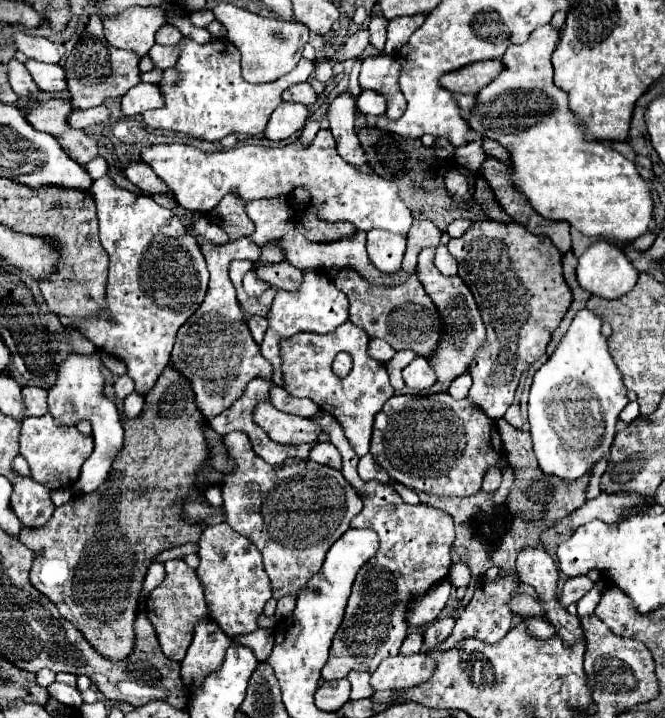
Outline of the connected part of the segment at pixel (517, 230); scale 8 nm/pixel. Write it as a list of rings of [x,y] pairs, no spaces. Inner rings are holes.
[[[493,220],[473,222],[471,228],[461,238],[449,240],[449,252],[457,258],[459,276],[465,280],[471,294],[475,296],[475,302],[481,312],[481,320],[487,328],[487,338],[483,346],[477,350],[467,370],[473,378],[469,396],[477,402],[481,410],[485,410],[489,418],[497,420],[513,404],[513,396],[519,386],[519,378],[523,370],[545,354],[545,348],[551,340],[551,332],[559,326],[565,312],[569,310],[573,294],[563,278],[561,252],[553,246],[553,242],[547,236],[535,236],[527,232],[523,226],[515,222],[509,224],[501,224]]]

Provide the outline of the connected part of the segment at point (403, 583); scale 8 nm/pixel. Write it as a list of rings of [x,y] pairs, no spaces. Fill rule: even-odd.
[[[321,412],[313,420],[331,438],[335,448],[343,456],[343,476],[357,492],[365,492],[363,510],[351,522],[351,528],[371,528],[379,534],[381,546],[357,574],[353,592],[345,610],[345,618],[333,638],[329,660],[321,672],[323,680],[341,680],[349,672],[375,672],[387,656],[397,656],[401,642],[407,638],[407,602],[411,596],[419,596],[429,590],[431,584],[449,576],[451,548],[455,542],[453,518],[443,510],[425,504],[405,504],[393,486],[381,486],[379,482],[363,482],[357,474],[359,456],[347,442],[339,422]]]

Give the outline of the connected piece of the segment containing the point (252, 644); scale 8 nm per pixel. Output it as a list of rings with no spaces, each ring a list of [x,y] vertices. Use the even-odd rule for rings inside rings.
[[[259,628],[259,630],[255,630],[255,632],[247,634],[247,636],[235,638],[233,642],[243,644],[243,646],[249,646],[249,648],[257,654],[257,658],[259,658],[261,662],[265,662],[265,660],[269,658],[271,650],[273,650],[275,638],[273,638],[273,632],[271,632],[271,630],[261,630],[261,628]]]

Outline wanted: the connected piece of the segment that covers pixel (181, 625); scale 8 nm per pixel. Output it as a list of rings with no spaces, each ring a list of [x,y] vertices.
[[[169,560],[165,562],[165,580],[163,584],[153,590],[153,594],[147,600],[147,618],[151,620],[161,650],[169,660],[181,662],[185,658],[185,652],[193,640],[193,632],[195,632],[195,624],[201,622],[203,618],[209,618],[209,606],[205,602],[205,594],[203,594],[203,586],[201,580],[197,578],[197,572],[193,568],[189,568],[183,560]]]

